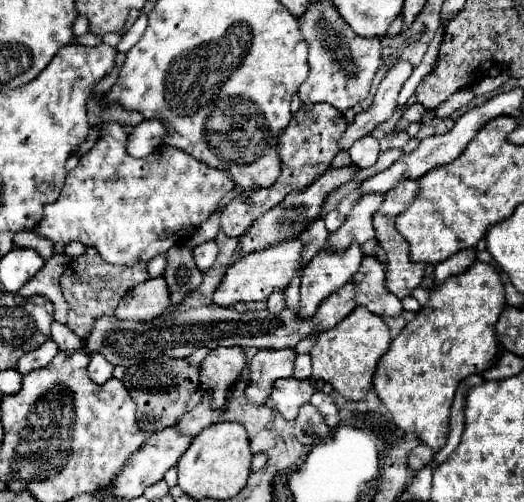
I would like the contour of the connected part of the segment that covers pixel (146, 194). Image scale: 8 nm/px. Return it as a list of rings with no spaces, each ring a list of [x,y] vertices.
[[[103,123],[103,137],[99,143],[81,157],[79,165],[67,173],[65,187],[57,199],[45,207],[45,219],[33,229],[35,233],[51,239],[53,243],[81,241],[85,247],[97,247],[99,255],[111,265],[129,265],[137,259],[151,261],[159,253],[183,243],[187,235],[209,219],[223,197],[233,189],[233,179],[225,171],[207,167],[181,149],[161,147],[145,159],[133,159],[125,151],[125,129],[119,123]]]

